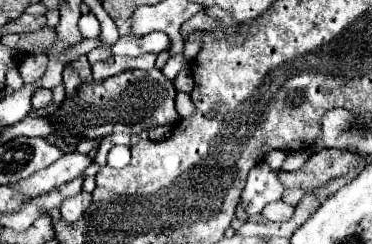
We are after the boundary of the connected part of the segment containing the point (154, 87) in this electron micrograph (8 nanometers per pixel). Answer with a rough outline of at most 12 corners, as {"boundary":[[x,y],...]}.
{"boundary":[[160,69],[32,97],[66,145],[174,125]]}

